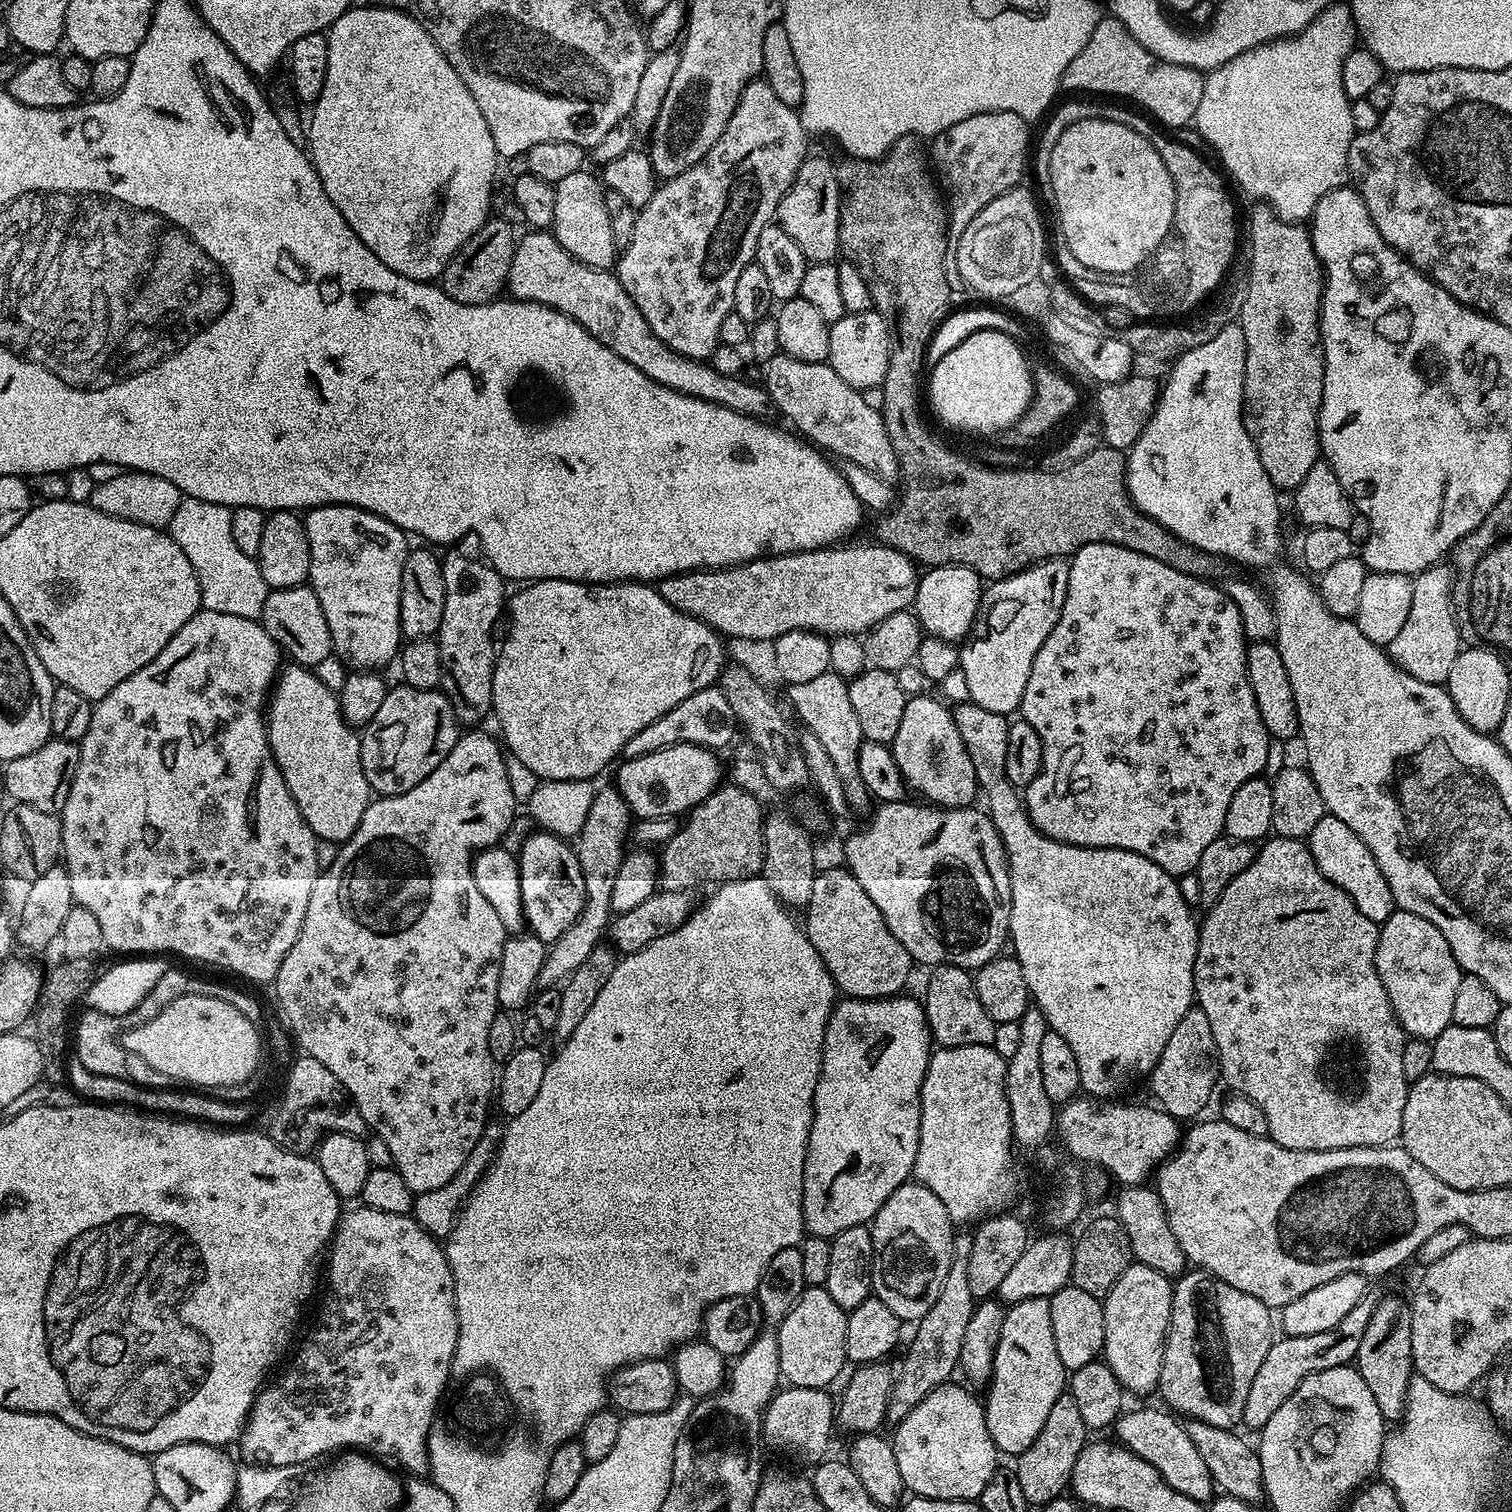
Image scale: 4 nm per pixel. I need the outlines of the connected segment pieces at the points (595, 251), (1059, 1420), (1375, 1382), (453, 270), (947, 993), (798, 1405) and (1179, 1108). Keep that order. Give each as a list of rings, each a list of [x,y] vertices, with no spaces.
[[[581,170],[562,178],[562,182],[554,187],[554,222],[550,231],[562,250],[591,268],[611,269],[618,259],[618,249],[610,230],[610,214],[606,210],[603,183],[597,177],[595,180],[588,170]]]
[[[1070,1394],[1060,1396],[1050,1409],[1038,1438],[1034,1438],[1034,1442],[1030,1442],[1023,1454],[1014,1460],[1014,1471],[1029,1506],[1046,1505],[1052,1500],[1061,1499],[1069,1491],[1074,1462],[1078,1462],[1078,1454],[1082,1454],[1089,1440],[1090,1430],[1086,1422],[1082,1422],[1082,1413],[1074,1403],[1074,1398]]]
[[[1386,1298],[1377,1301],[1374,1314],[1366,1326],[1366,1334],[1362,1334],[1362,1346],[1358,1346],[1358,1354],[1354,1361],[1356,1372],[1366,1382],[1370,1394],[1374,1394],[1374,1402],[1378,1402],[1378,1410],[1383,1414],[1385,1421],[1398,1422],[1404,1417],[1408,1387],[1414,1375],[1412,1367],[1412,1315],[1411,1307],[1398,1298]]]
[[[489,218],[444,267],[444,293],[454,298],[454,302],[463,304],[488,304],[491,300],[497,299],[505,291],[510,266],[514,262],[518,236],[512,232],[515,232],[513,225],[499,218]]]
[[[941,964],[929,972],[932,973],[928,976],[922,1003],[933,1041],[942,1048],[992,1045],[996,1023],[992,1021],[990,1014],[986,1014],[986,1010],[982,1010],[982,1002],[978,1002],[973,973],[953,964]]]
[[[784,1386],[772,1397],[762,1417],[762,1436],[768,1439],[772,1448],[793,1456],[796,1460],[805,1460],[809,1466],[825,1459],[828,1448],[828,1435],[834,1428],[834,1400],[827,1391],[819,1388],[793,1388]]]
[[[1199,1006],[1186,1010],[1186,1015],[1182,1017],[1182,1022],[1178,1022],[1174,1034],[1170,1034],[1166,1050],[1162,1050],[1158,1062],[1152,1068],[1150,1079],[1152,1092],[1156,1095],[1155,1103],[1176,1120],[1188,1122],[1201,1115],[1199,1112],[1207,1106],[1208,1099],[1216,1088],[1216,1080],[1218,1084],[1218,1061],[1210,1022]]]

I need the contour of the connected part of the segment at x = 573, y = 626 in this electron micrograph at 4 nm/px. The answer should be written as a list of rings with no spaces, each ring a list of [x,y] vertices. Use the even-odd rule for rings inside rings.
[[[537,580],[528,582],[523,585],[521,592],[511,593],[510,599],[506,604],[506,620],[508,616],[508,637],[501,643],[498,648],[496,658],[496,669],[494,670],[494,682],[492,683],[492,712],[496,720],[500,723],[499,735],[502,737],[503,743],[506,745],[507,751],[514,758],[520,759],[529,770],[534,770],[534,774],[541,780],[592,780],[596,775],[611,762],[615,756],[619,757],[623,753],[626,742],[630,742],[630,738],[634,738],[634,734],[638,734],[638,730],[643,730],[645,726],[650,726],[650,722],[654,722],[658,718],[662,718],[662,714],[666,714],[670,710],[674,710],[674,706],[678,706],[678,702],[686,702],[686,698],[690,698],[690,694],[698,694],[698,690],[706,690],[713,687],[719,681],[721,672],[726,667],[724,661],[724,644],[719,632],[715,632],[713,628],[706,622],[702,622],[698,618],[694,618],[690,614],[686,614],[682,610],[674,610],[674,606],[670,606],[670,602],[666,602],[666,598],[662,598],[662,594],[651,583],[648,582],[621,582],[619,584],[582,584],[578,580]]]

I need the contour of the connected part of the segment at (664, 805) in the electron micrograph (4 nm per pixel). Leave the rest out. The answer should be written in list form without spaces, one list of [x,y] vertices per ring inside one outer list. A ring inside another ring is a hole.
[[[675,744],[666,746],[662,750],[654,750],[654,754],[642,754],[642,758],[624,760],[621,768],[616,772],[614,787],[622,794],[622,798],[628,803],[628,810],[633,817],[640,820],[656,820],[667,816],[683,817],[691,812],[694,806],[698,806],[722,783],[720,777],[720,760],[715,751],[703,748],[697,744]]]

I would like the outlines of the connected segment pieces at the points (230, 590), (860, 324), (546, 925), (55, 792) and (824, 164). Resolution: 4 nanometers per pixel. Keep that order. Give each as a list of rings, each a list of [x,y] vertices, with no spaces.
[[[185,497],[171,518],[168,533],[194,567],[199,580],[201,607],[205,611],[259,619],[270,589],[255,559],[239,555],[234,543],[231,509]]]
[[[879,310],[849,312],[830,326],[830,354],[826,363],[852,388],[879,388],[886,378],[893,347],[889,321],[884,321]]]
[[[536,830],[536,833],[518,851],[520,862],[520,889],[524,917],[531,935],[545,942],[557,940],[582,914],[586,902],[586,886],[578,858],[563,839],[552,833]]]
[[[49,738],[42,747],[34,750],[34,754],[22,754],[22,758],[14,758],[3,765],[4,788],[17,804],[59,814],[66,806],[79,761],[80,746],[77,741]]]
[[[809,154],[794,182],[776,207],[775,219],[798,242],[798,250],[814,264],[827,264],[837,259],[840,252],[840,187],[836,177],[836,164],[824,156]]]

